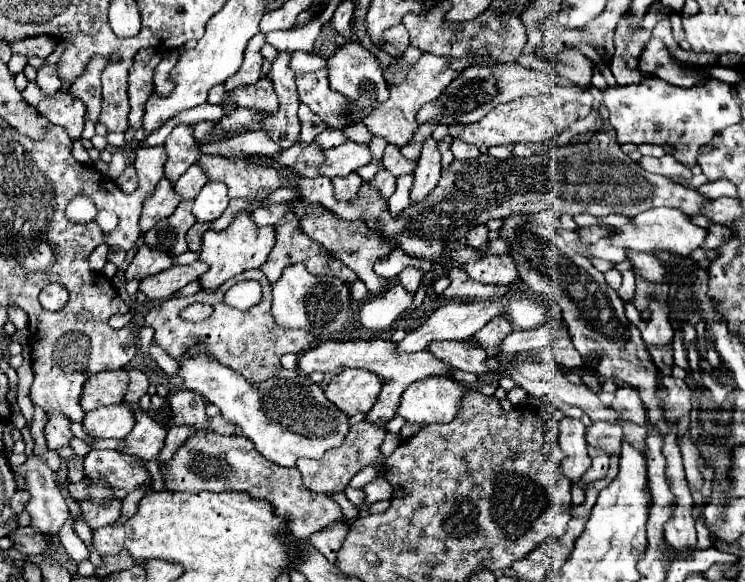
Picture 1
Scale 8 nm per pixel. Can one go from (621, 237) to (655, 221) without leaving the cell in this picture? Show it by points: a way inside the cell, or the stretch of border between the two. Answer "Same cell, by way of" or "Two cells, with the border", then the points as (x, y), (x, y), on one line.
Same cell, by way of (641, 229)

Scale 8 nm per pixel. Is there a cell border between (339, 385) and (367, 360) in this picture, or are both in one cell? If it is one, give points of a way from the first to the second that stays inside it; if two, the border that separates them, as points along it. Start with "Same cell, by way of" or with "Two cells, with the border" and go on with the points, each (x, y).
Two cells, with the border (332, 375), (340, 373), (345, 369), (353, 368), (374, 373), (379, 376), (379, 379), (382, 379), (382, 391), (379, 393), (372, 409), (366, 413)

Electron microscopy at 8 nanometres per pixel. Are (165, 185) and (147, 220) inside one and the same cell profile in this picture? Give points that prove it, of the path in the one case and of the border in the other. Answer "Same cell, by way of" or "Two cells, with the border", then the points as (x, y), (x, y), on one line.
Same cell, by way of (144, 218)

